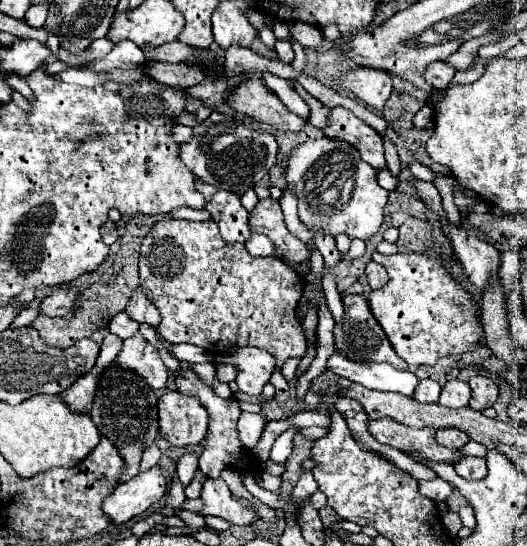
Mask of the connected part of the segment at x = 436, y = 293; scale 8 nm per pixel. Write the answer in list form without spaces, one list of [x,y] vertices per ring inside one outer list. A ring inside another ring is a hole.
[[[434,251],[426,253],[374,253],[372,261],[388,271],[388,283],[368,295],[376,321],[386,331],[394,351],[408,365],[434,365],[440,357],[472,351],[482,339],[476,307],[469,293],[450,277]]]

